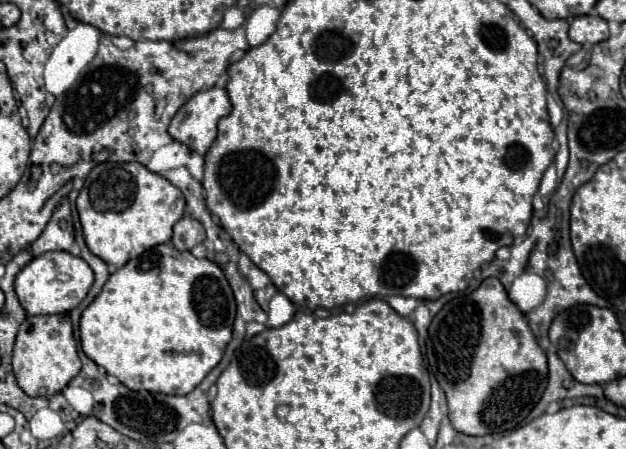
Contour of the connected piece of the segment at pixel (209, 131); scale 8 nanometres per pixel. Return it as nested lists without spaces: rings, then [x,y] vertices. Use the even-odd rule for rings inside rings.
[[[213,87],[195,93],[171,119],[169,135],[193,153],[205,155],[217,137],[217,123],[231,113],[227,91]]]

